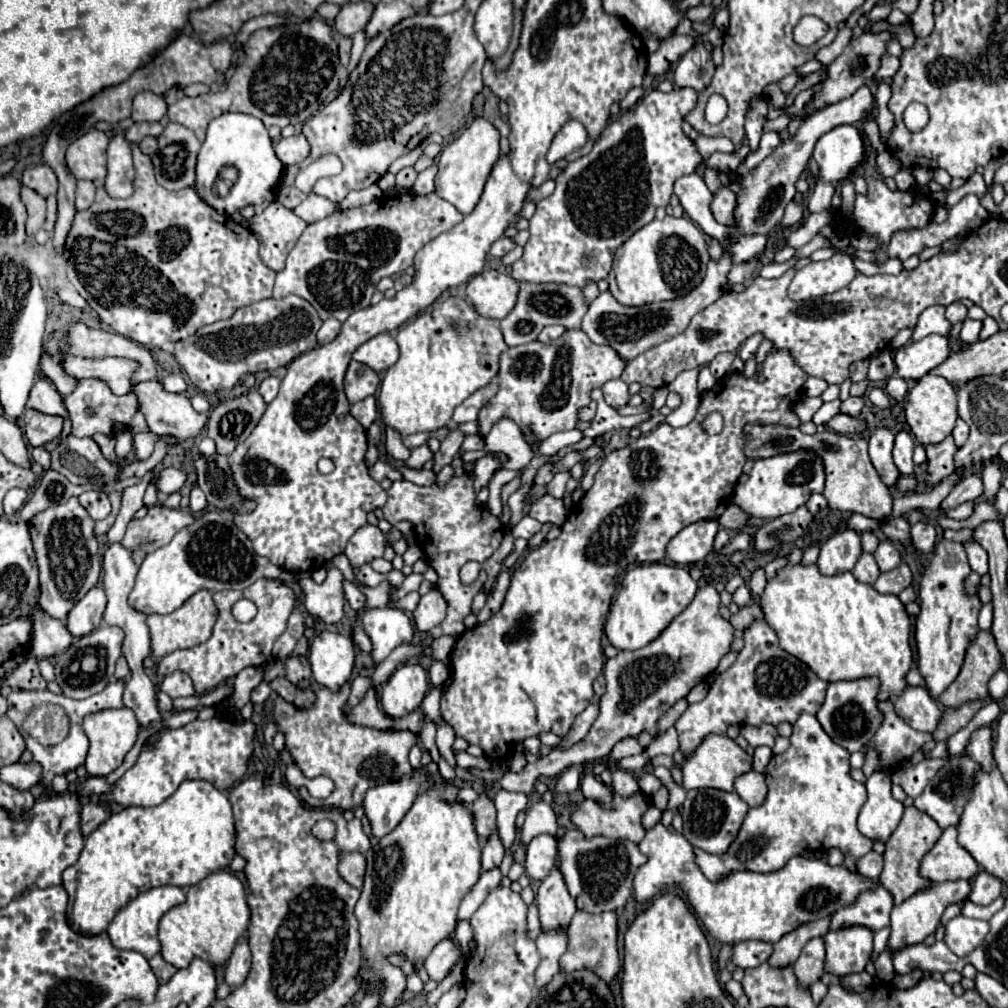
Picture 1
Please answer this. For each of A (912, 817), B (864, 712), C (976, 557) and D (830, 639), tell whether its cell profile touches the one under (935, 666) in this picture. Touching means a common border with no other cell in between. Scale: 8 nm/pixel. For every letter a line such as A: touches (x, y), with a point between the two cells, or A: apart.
A: apart
B: apart
C: touches (967, 557)
D: touches (913, 653)

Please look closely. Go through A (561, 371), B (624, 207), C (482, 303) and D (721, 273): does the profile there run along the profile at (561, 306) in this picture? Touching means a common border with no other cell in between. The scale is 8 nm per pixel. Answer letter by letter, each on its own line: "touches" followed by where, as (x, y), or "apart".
A: touches (522, 343)
B: touches (551, 282)
C: touches (515, 303)
D: touches (584, 315)

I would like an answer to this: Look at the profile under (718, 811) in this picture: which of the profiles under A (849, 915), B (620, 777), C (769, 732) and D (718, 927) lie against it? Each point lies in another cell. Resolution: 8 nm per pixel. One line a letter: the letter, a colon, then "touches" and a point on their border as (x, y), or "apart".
A: apart
B: apart
C: apart
D: touches (687, 840)

